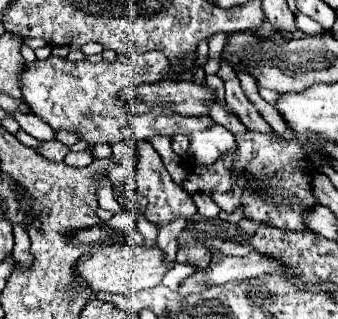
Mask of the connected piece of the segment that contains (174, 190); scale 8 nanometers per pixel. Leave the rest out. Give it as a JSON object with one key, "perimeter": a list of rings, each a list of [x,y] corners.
{"perimeter":[[[128,138],[130,144],[134,144],[138,156],[140,156],[140,162],[138,162],[138,194],[146,196],[148,198],[148,206],[144,210],[144,216],[146,220],[150,220],[152,224],[158,224],[158,226],[164,226],[176,218],[184,218],[184,220],[194,220],[194,214],[198,212],[196,210],[196,204],[192,200],[192,196],[188,196],[182,186],[174,184],[168,170],[164,168],[162,164],[162,158],[158,156],[158,152],[146,142],[146,140],[136,140],[136,138]]]}

